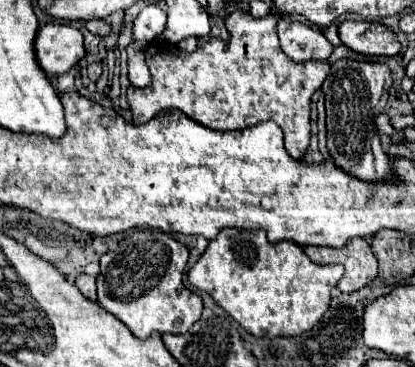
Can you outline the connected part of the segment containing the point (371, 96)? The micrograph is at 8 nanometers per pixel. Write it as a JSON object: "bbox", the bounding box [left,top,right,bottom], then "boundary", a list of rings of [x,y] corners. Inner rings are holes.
{"bbox":[322,60,392,182],"boundary":[[[338,60],[330,66],[330,74],[322,84],[326,98],[326,128],[328,128],[328,150],[332,162],[354,174],[356,178],[378,182],[390,178],[390,160],[380,148],[380,136],[374,130],[374,118],[382,112],[392,86],[390,68],[376,62]]]}

